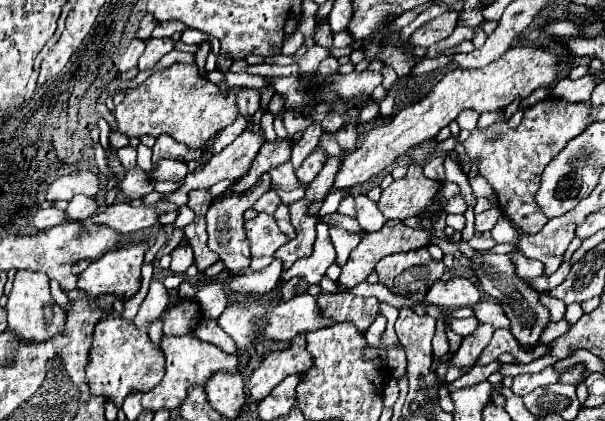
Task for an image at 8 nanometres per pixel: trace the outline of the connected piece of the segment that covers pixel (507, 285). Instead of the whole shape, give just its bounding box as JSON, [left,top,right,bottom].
[469,253,551,351]

